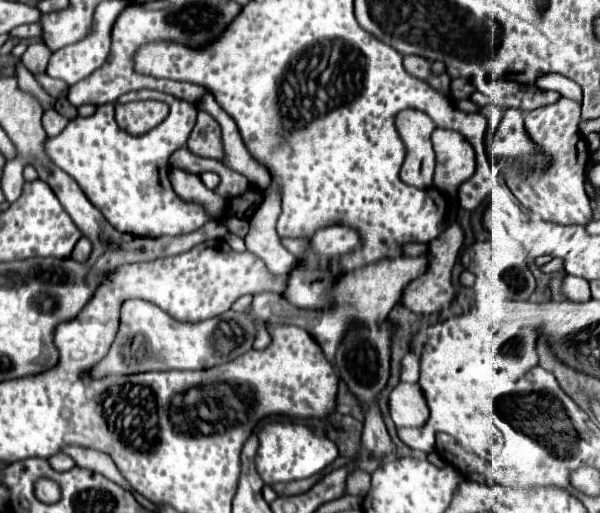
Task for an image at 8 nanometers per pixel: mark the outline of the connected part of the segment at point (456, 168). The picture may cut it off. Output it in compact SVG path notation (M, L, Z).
M434 130L432 144L436 152L434 188L456 194L458 186L476 172L474 150L458 132L450 130Z

